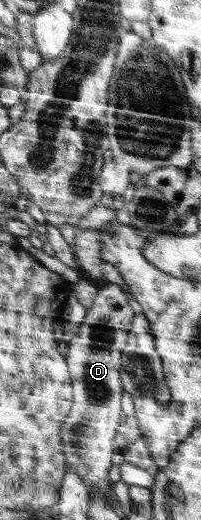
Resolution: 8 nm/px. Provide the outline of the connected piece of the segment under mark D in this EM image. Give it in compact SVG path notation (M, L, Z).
M110 283L98 290L77 334L67 336L71 339L67 345L67 361L71 361L73 407L61 429L66 465L79 474L86 487L106 489L108 494L113 492L107 481L107 471L111 467L113 437L117 435L124 390L121 378L122 353L135 315L121 286Z

